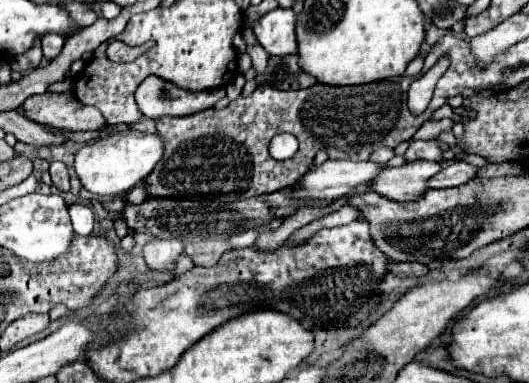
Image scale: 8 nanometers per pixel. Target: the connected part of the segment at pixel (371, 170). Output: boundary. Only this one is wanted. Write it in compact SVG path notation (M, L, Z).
M404 155L392 157L388 163L374 161L326 161L320 167L312 167L298 183L294 197L314 199L338 199L348 195L354 187L370 183L380 171L388 167L402 167L408 161Z

